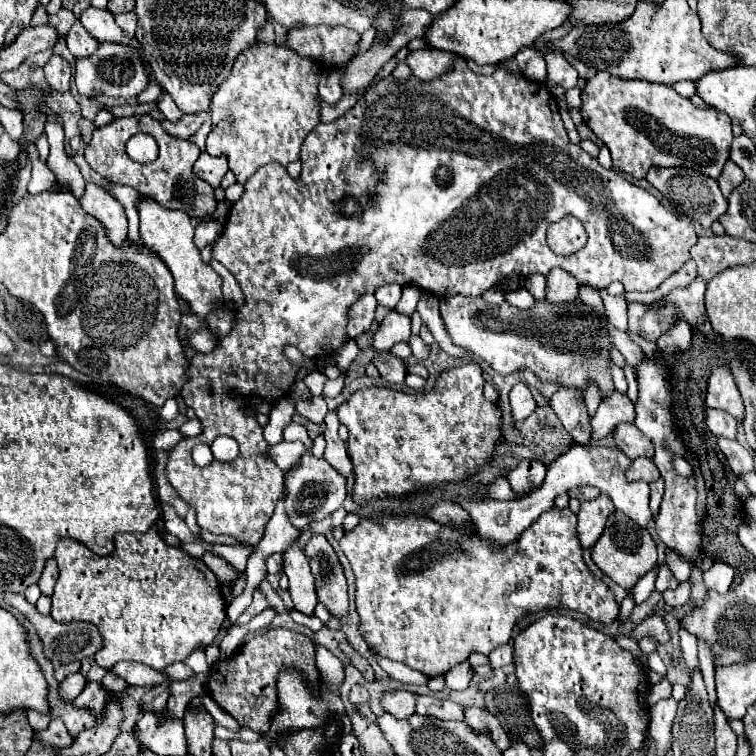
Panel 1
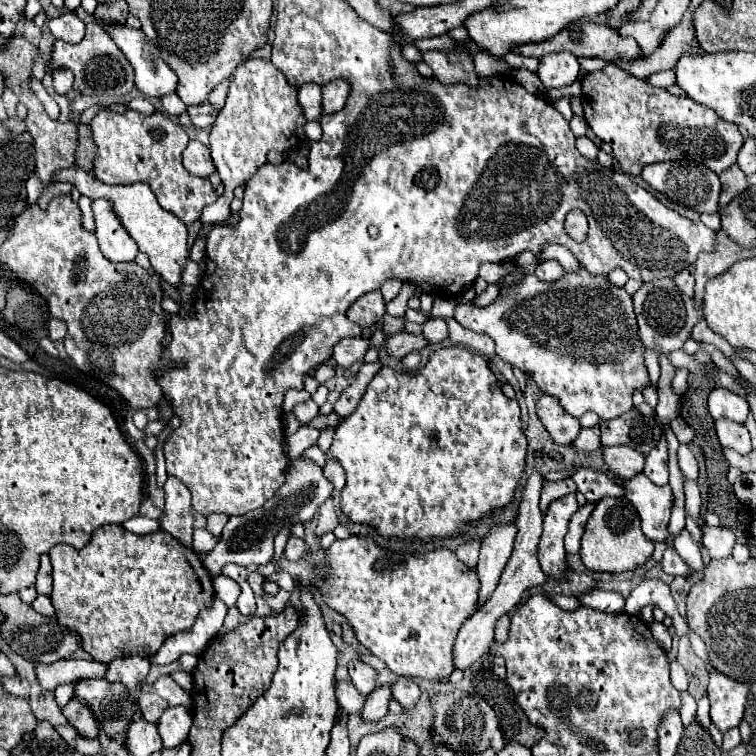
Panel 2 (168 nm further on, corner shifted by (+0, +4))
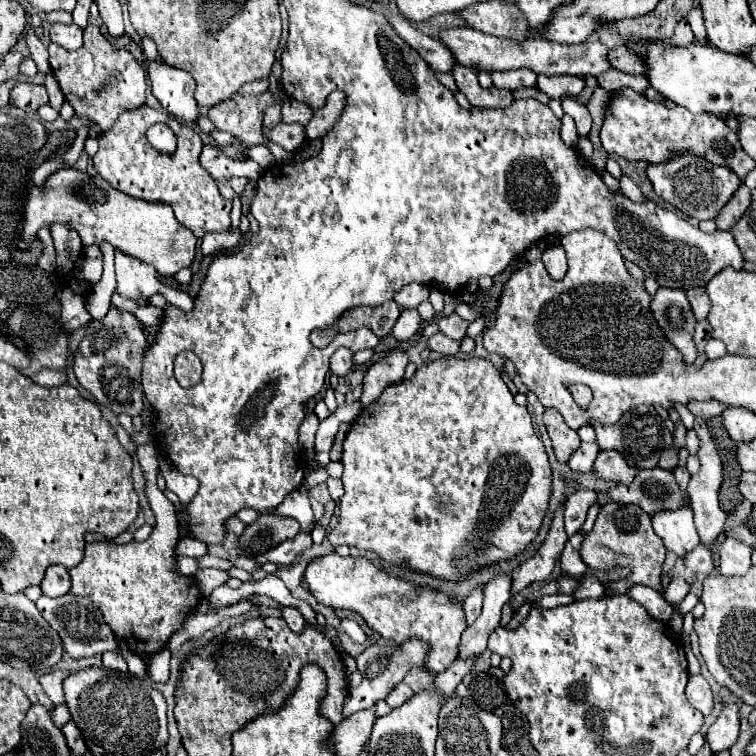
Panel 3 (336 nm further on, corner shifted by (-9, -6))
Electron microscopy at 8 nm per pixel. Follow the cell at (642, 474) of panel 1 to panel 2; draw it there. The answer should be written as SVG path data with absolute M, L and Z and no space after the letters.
M605 446L603 460L609 472L619 476L621 480L629 480L637 476L639 472L643 472L643 464L645 464L645 456L633 450L631 446Z

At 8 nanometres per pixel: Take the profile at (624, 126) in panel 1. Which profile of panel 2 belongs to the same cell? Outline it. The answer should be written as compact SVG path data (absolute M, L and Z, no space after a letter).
M611 64L603 70L589 72L581 82L583 82L585 120L595 132L595 136L613 148L613 156L617 158L625 174L637 176L645 164L665 162L665 160L695 160L705 164L709 170L717 174L721 174L731 164L735 164L737 154L743 146L743 136L737 124L725 122L715 114L715 110L701 106L687 96L673 96L665 88L655 88L649 82L639 80L623 72L619 66L611 66Z

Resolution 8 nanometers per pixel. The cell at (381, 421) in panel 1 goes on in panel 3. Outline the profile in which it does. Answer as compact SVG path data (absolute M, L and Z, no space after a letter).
M438 358L438 360L422 364L410 380L390 384L380 394L380 398L374 404L370 404L366 410L362 410L360 416L352 422L350 432L346 434L346 440L344 440L342 464L344 464L342 482L344 482L346 494L340 500L340 522L328 534L328 540L334 546L346 544L346 546L356 546L360 550L372 550L382 560L402 564L412 570L422 570L452 582L464 578L468 572L480 566L502 562L522 552L536 538L542 516L548 510L552 472L550 472L550 464L548 464L548 456L542 446L542 440L534 434L528 410L514 402L512 392L502 382L500 370L490 360L484 360L484 358L470 358L470 360Z

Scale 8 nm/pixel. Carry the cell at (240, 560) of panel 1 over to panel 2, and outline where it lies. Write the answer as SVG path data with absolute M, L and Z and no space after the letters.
M195 530L193 532L193 548L201 550L201 552L213 550L215 542L219 542L219 538L215 538L213 534L209 534L207 530Z

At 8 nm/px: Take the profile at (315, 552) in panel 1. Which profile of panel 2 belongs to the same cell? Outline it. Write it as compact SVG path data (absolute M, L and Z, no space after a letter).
M289 536L283 556L285 556L287 560L299 560L299 558L303 558L305 554L311 554L311 552L303 548L303 540L301 540L301 538L293 538L293 536Z

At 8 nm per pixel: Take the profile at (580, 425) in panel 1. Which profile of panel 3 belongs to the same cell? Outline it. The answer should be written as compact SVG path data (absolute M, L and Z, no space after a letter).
M546 408L546 412L544 412L544 424L546 424L548 436L550 436L550 440L552 440L556 458L558 458L560 462L568 462L568 458L572 456L572 452L580 446L578 432L572 430L572 428L562 420L560 412L554 410L554 408Z

